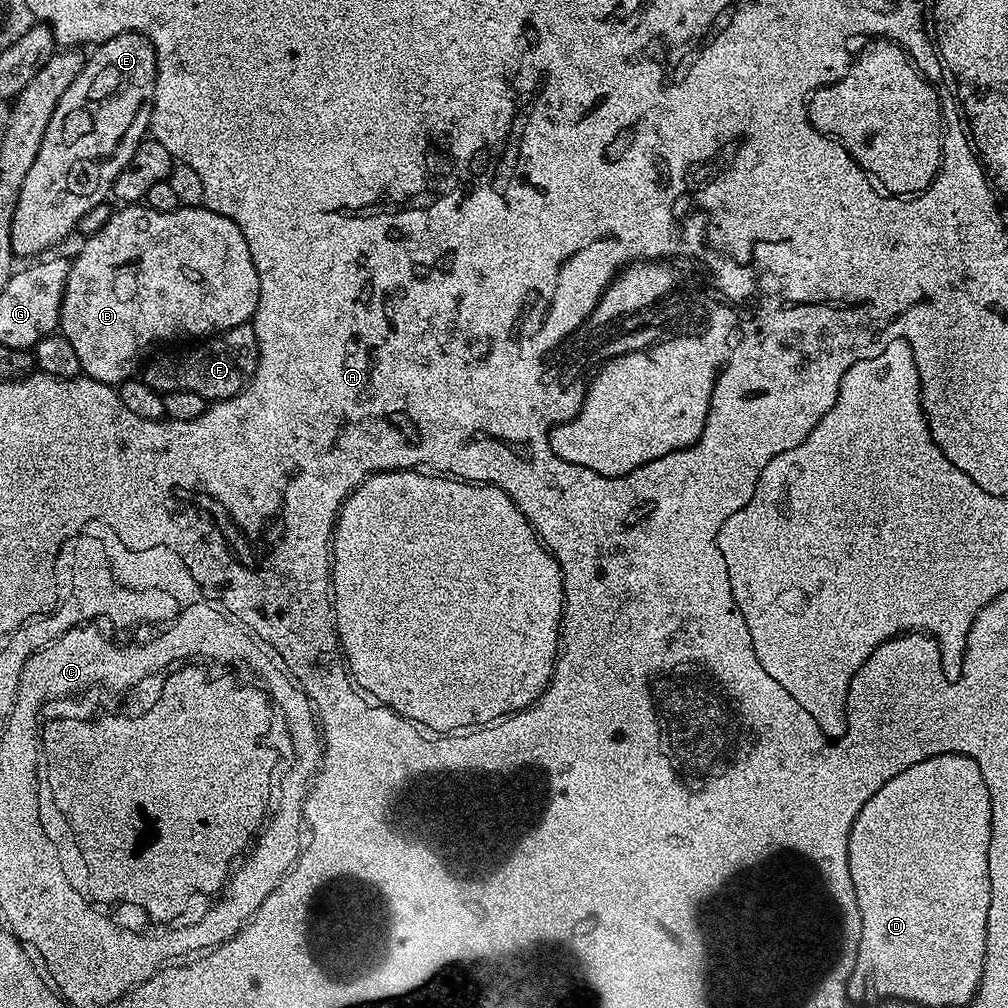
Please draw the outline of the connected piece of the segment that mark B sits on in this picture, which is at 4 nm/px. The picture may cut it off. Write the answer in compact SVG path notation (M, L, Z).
M132 202L127 206L120 206L120 209L117 207L107 224L97 232L91 233L85 240L88 241L81 246L76 261L73 259L68 266L68 277L66 278L64 297L60 307L58 328L70 342L70 346L74 346L74 350L78 354L81 373L89 376L92 380L119 386L125 380L133 379L141 371L142 365L153 355L152 348L158 347L159 344L168 344L171 340L182 339L183 336L207 338L213 334L225 332L234 326L249 323L258 310L260 283L258 282L258 270L254 266L254 258L250 258L250 246L246 246L246 238L242 238L242 230L238 230L238 226L234 226L234 222L230 222L230 218L226 218L217 212L211 212L208 208L181 206L174 209L173 212L159 212L143 203Z

